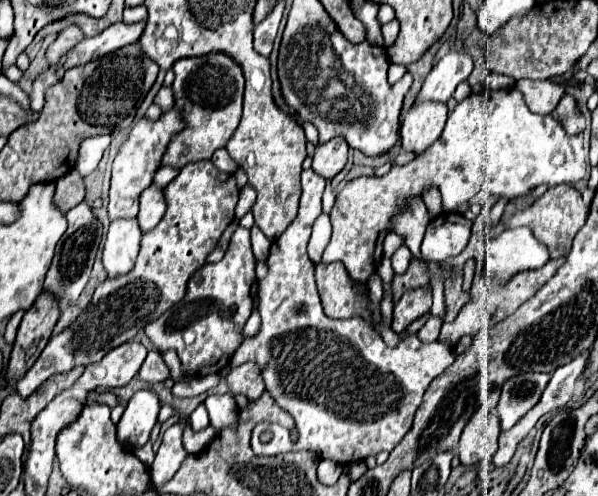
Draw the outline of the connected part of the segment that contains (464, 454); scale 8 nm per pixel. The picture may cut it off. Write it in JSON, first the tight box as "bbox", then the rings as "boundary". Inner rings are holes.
{"bbox":[458,404,500,466],"boundary":[[[482,404],[470,418],[470,424],[466,424],[460,444],[458,444],[458,456],[464,466],[478,464],[482,460],[492,460],[498,450],[498,436],[500,436],[500,420],[496,414],[496,408],[488,408],[488,404]]]}

